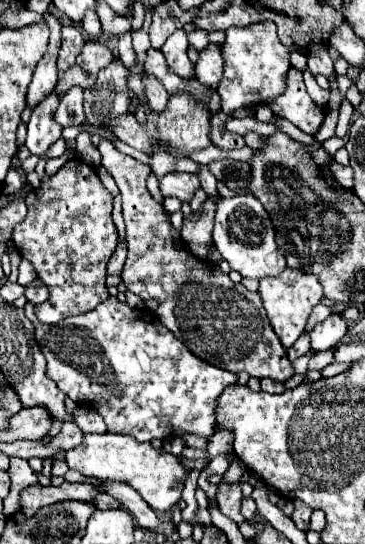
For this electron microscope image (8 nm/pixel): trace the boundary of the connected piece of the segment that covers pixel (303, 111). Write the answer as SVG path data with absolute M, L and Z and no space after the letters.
M292 68L288 74L288 90L268 106L274 114L290 120L306 134L314 134L324 120L324 110L312 102L304 86L302 72L296 68Z

